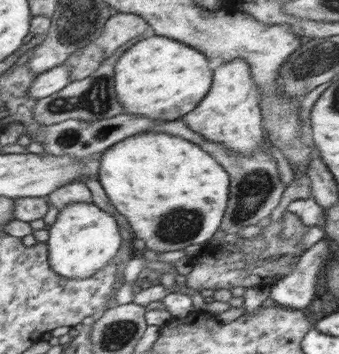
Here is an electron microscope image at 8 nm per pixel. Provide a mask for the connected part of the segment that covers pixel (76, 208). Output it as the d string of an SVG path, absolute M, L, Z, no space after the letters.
M70 203L59 211L50 225L49 261L57 274L68 278L91 278L109 262L117 258L124 240L119 233L118 221L93 203Z

